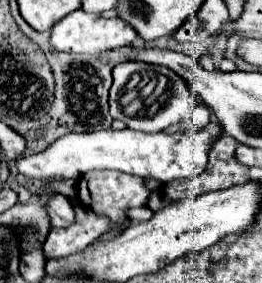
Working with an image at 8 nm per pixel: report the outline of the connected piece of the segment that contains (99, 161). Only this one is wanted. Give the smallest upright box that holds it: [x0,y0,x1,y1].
[17,123,221,183]

